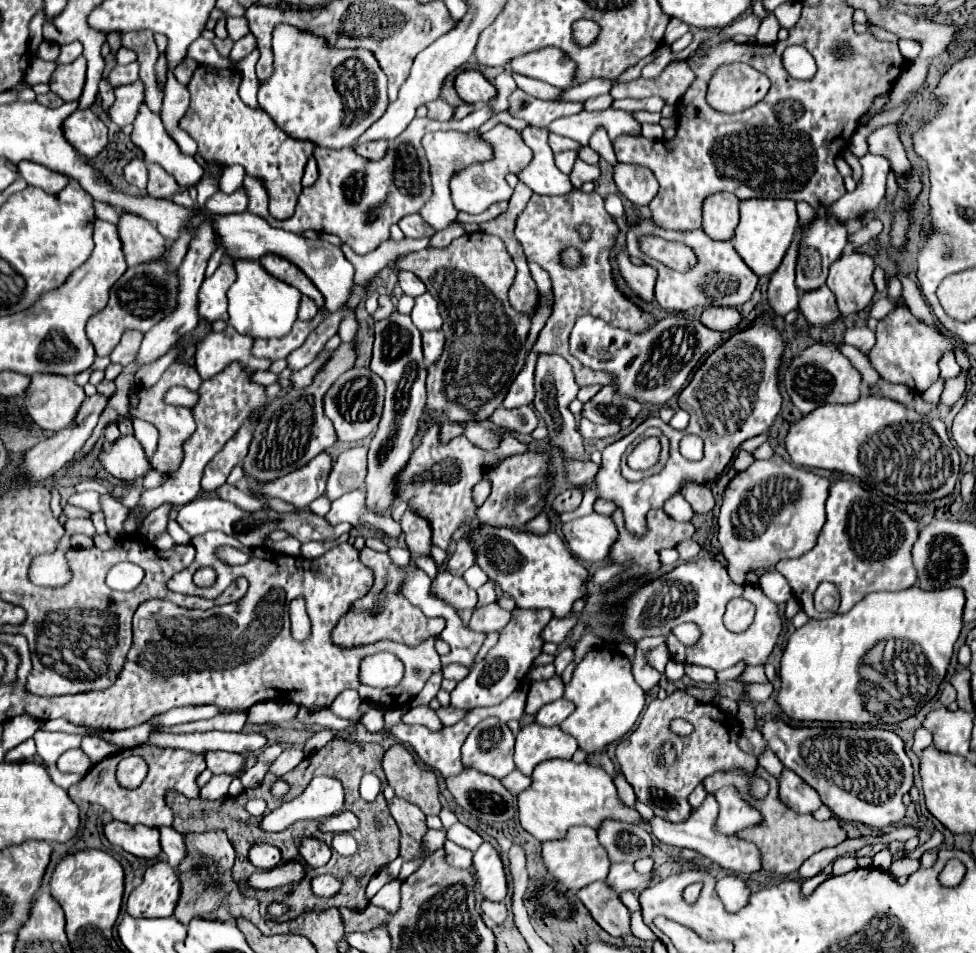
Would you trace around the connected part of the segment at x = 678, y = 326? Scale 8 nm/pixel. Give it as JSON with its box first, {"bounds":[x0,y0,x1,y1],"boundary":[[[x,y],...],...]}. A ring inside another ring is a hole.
{"bounds":[568,314,724,404],"boundary":[[[680,314],[658,320],[656,326],[642,334],[630,334],[594,316],[580,316],[568,340],[572,356],[586,368],[614,374],[622,394],[650,404],[666,404],[674,394],[680,394],[692,370],[696,370],[702,358],[712,354],[720,344],[724,344],[724,334],[704,328],[700,320],[690,320]]]}

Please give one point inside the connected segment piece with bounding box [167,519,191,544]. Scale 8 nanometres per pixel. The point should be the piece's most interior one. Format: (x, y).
(176, 532)

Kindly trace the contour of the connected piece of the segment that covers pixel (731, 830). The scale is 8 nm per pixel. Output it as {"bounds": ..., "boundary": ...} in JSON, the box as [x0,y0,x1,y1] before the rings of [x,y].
{"bounds":[716,788,762,834],"boundary":[[[722,788],[716,794],[716,800],[720,804],[716,832],[720,832],[720,834],[736,834],[762,820],[758,810],[754,810],[752,806],[742,802],[742,798],[738,796],[738,792],[734,788]]]}

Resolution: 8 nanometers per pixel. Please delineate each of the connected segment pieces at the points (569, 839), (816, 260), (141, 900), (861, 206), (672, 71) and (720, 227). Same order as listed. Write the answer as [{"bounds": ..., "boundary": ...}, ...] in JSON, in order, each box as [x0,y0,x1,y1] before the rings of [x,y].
[{"bounds":[542,826,610,892],"boundary":[[[572,826],[572,828],[568,828],[564,838],[544,842],[542,860],[548,868],[548,872],[572,892],[578,892],[580,888],[588,886],[596,880],[606,880],[608,868],[610,868],[610,860],[606,856],[606,850],[600,846],[600,842],[596,838],[596,830],[588,828],[588,826]]]},{"bounds":[796,212,848,292],"boundary":[[[818,212],[816,220],[800,240],[800,256],[796,262],[796,286],[800,292],[820,288],[826,282],[828,266],[838,260],[848,240],[846,224],[832,224],[828,212]]]},{"bounds":[126,862,180,918],"boundary":[[[166,862],[152,864],[142,884],[130,894],[126,912],[134,918],[164,918],[172,916],[180,896],[178,874]]]},{"bounds":[830,156,890,222],"boundary":[[[862,156],[862,182],[852,194],[844,194],[836,204],[830,206],[830,212],[836,220],[846,222],[848,218],[858,218],[872,212],[886,192],[886,176],[890,170],[886,156]]]},{"bounds":[610,62,694,106],"boundary":[[[670,62],[666,66],[666,70],[652,80],[646,80],[640,76],[632,82],[616,84],[610,90],[610,96],[614,100],[660,96],[662,100],[666,100],[666,104],[674,106],[680,102],[680,98],[684,96],[684,92],[692,84],[692,80],[694,80],[694,72],[688,68],[686,62]]]},{"bounds":[702,192,738,240],"boundary":[[[728,192],[712,194],[704,200],[702,228],[712,240],[732,240],[738,224],[738,198]]]}]

